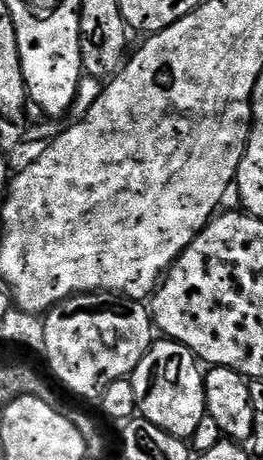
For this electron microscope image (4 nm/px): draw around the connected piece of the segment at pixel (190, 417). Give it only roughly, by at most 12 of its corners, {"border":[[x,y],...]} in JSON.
{"border":[[153,342],[130,376],[139,418],[191,440],[206,418],[190,349]]}

